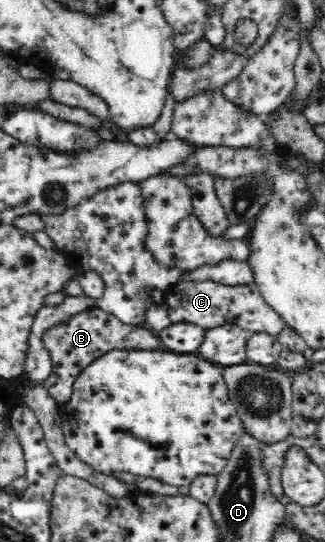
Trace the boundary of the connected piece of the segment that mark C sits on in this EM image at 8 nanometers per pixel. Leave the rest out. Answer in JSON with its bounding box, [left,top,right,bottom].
[164,281,287,335]

